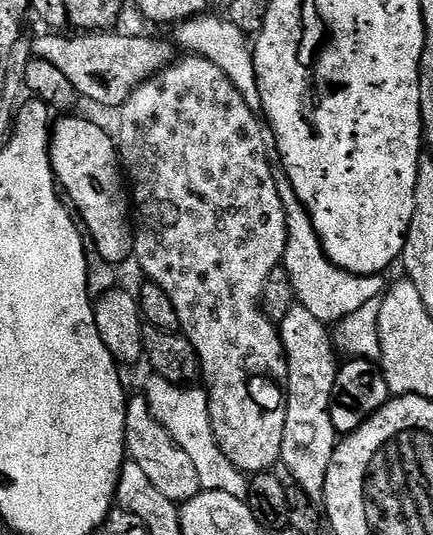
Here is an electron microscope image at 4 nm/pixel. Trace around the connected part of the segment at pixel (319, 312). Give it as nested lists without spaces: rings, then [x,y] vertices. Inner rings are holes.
[[[268,144],[266,151],[269,155],[272,177],[275,179],[276,189],[279,191],[280,200],[283,201],[287,217],[288,237],[282,264],[291,279],[294,298],[317,320],[326,325],[333,325],[350,313],[357,311],[371,299],[381,297],[387,289],[387,282],[385,283],[385,277],[382,274],[355,275],[331,262],[325,255],[322,243],[318,241],[318,234],[315,233],[309,211],[299,201],[294,186],[286,177],[285,168],[281,164],[281,154],[277,152],[276,144]]]

